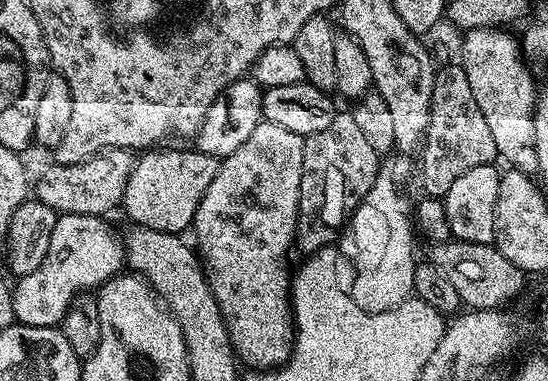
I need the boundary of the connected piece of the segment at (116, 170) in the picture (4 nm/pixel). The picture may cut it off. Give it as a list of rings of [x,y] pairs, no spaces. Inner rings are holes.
[[[104,150],[80,164],[50,164],[38,178],[37,201],[48,204],[48,208],[57,210],[59,214],[109,215],[109,210],[122,201],[124,184],[128,184],[128,176],[132,176],[135,161],[135,155],[131,151]]]

